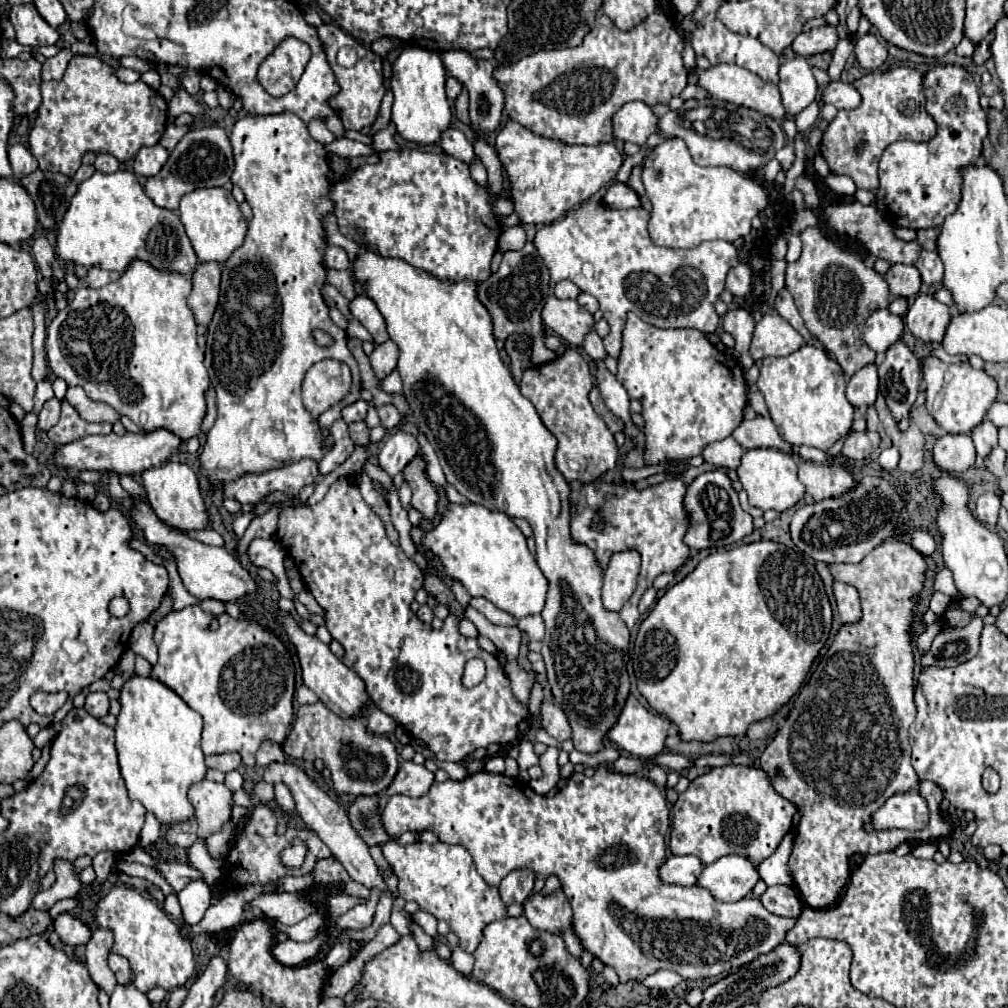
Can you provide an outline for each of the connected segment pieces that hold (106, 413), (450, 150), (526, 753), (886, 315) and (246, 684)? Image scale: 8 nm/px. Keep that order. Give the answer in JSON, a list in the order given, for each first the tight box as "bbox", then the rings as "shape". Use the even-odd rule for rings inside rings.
[{"bbox":[65,386,121,424],"shape":[[[69,386],[67,388],[67,396],[65,396],[73,408],[79,412],[79,416],[87,422],[109,422],[115,424],[121,416],[105,402],[97,402],[87,398],[85,390],[81,386]]]},{"bbox":[439,128,477,164],"shape":[[[449,128],[443,132],[443,138],[439,142],[439,146],[453,158],[465,162],[465,164],[471,164],[477,156],[473,152],[473,144],[467,140],[467,136],[461,132],[461,130],[455,130],[455,128]]]},{"bbox":[517,739,538,782],"shape":[[[523,739],[519,744],[519,756],[517,758],[519,765],[519,778],[524,782],[529,782],[530,778],[527,776],[527,770],[538,764],[538,756],[533,752],[533,742]]]},{"bbox":[863,308,903,354],"shape":[[[887,308],[875,310],[863,330],[863,340],[877,354],[885,354],[891,344],[895,344],[903,334],[903,318],[891,314]]]},{"bbox":[153,606,295,766],"shape":[[[187,606],[179,612],[169,612],[157,626],[155,626],[155,644],[158,649],[157,664],[153,666],[153,678],[157,678],[159,682],[163,682],[169,690],[173,690],[177,696],[181,696],[195,712],[199,712],[203,716],[203,740],[201,740],[201,746],[203,746],[203,752],[205,754],[223,754],[223,752],[239,752],[241,754],[241,760],[245,766],[255,766],[255,752],[259,750],[259,744],[269,740],[269,742],[277,742],[277,744],[283,744],[291,724],[293,724],[293,694],[295,694],[295,656],[293,656],[293,650],[281,640],[281,636],[277,636],[273,630],[269,630],[267,626],[263,626],[259,622],[261,618],[257,616],[257,622],[249,620],[247,616],[239,616],[239,618],[231,618],[229,614],[221,614],[221,616],[211,616],[207,612],[203,612],[199,606]],[[217,618],[219,622],[219,628],[217,630],[209,630],[209,622]],[[227,670],[229,678],[223,678],[223,672]],[[225,702],[233,702],[233,710],[225,704]]]}]

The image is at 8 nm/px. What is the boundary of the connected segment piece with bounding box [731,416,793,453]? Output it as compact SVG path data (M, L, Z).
M757 416L753 420L745 420L733 434L731 434L743 448L777 448L786 453L792 453L792 445L783 442L777 434L777 428L771 418Z

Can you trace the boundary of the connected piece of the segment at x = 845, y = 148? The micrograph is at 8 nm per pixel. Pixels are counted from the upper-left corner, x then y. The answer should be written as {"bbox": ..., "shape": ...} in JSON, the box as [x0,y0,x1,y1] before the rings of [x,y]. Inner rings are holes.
{"bbox":[819,68,935,190],"shape":[[[895,68],[889,72],[871,72],[861,80],[855,80],[853,86],[859,90],[863,102],[855,110],[839,110],[835,120],[829,124],[819,150],[833,174],[849,176],[857,188],[877,190],[877,164],[883,150],[897,140],[927,142],[935,136],[935,122],[923,110],[923,74],[913,68]],[[859,140],[865,140],[863,152],[855,152]]]}

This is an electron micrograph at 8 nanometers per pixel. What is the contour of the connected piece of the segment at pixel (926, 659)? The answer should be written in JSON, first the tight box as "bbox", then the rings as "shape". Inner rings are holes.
{"bbox":[921,616,983,666],"shape":[[[975,616],[965,628],[939,632],[931,650],[921,658],[921,666],[959,666],[979,652],[983,618]]]}

